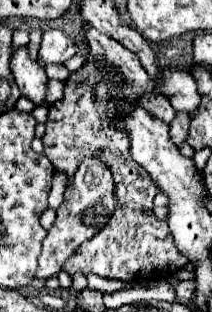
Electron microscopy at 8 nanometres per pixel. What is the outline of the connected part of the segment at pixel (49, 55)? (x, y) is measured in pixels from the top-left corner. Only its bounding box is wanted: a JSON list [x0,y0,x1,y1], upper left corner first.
[38,29,76,63]

